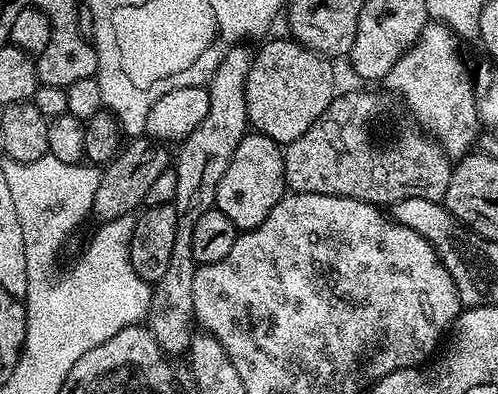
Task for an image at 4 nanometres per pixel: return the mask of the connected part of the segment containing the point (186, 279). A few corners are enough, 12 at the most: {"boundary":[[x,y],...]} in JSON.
{"boundary":[[228,51],[210,113],[179,144],[174,249],[151,284],[148,332],[168,357],[197,330],[190,249],[249,134],[253,52]]}

